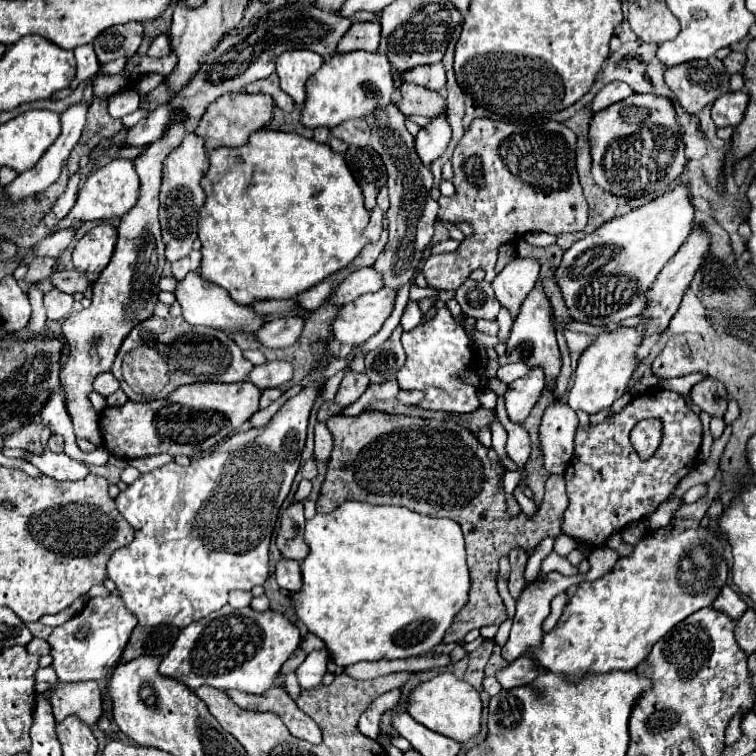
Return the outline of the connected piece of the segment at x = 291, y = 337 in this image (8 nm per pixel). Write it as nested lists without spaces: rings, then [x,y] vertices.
[[[279,318],[275,322],[263,324],[253,338],[259,340],[267,348],[287,348],[295,344],[303,330],[303,320],[301,318]]]

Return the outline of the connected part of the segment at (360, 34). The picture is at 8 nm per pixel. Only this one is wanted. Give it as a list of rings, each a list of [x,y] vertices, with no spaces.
[[[379,18],[371,22],[355,22],[347,30],[347,34],[339,40],[335,54],[355,52],[355,50],[375,52],[377,46],[379,46]]]

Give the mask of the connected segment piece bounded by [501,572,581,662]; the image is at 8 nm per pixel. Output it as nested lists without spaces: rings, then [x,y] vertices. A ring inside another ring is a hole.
[[[547,572],[547,574],[541,574],[537,580],[533,580],[531,584],[525,586],[525,590],[521,592],[519,600],[517,600],[517,614],[513,618],[513,628],[511,628],[511,634],[509,634],[509,640],[505,642],[503,646],[503,658],[505,660],[515,660],[519,658],[521,654],[525,654],[529,648],[535,648],[539,646],[541,638],[543,638],[543,630],[541,630],[541,624],[543,620],[549,616],[549,602],[565,592],[571,584],[579,584],[579,576],[563,576],[559,572]]]

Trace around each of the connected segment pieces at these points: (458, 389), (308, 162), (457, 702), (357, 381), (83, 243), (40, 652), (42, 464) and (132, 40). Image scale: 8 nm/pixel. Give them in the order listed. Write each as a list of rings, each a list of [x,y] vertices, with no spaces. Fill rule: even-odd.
[[[441,306],[433,320],[413,328],[411,332],[403,332],[401,344],[405,348],[407,360],[403,368],[397,372],[397,382],[401,390],[423,390],[425,410],[441,410],[441,412],[455,412],[455,414],[469,414],[475,412],[481,404],[477,400],[477,388],[471,384],[463,384],[455,376],[465,368],[477,364],[473,346],[469,336],[465,334],[463,326],[455,322],[451,312]]]
[[[257,130],[257,132],[251,134],[249,142],[243,144],[241,148],[215,148],[215,150],[211,150],[209,152],[209,164],[211,164],[209,172],[205,174],[205,178],[201,182],[201,186],[203,186],[203,190],[207,194],[207,200],[205,200],[205,206],[201,210],[201,218],[199,218],[199,226],[197,226],[199,240],[203,244],[203,248],[201,248],[203,260],[201,260],[199,274],[205,280],[209,280],[209,282],[221,286],[223,290],[227,290],[229,296],[237,304],[247,306],[247,304],[251,304],[255,300],[271,300],[271,298],[291,300],[297,294],[301,294],[301,292],[309,290],[311,286],[319,284],[327,276],[335,274],[337,270],[349,266],[353,262],[353,258],[363,250],[363,246],[369,244],[369,240],[363,236],[363,230],[365,230],[365,226],[369,222],[369,212],[363,206],[363,194],[361,194],[355,178],[351,176],[343,156],[333,152],[327,144],[319,144],[315,140],[307,140],[307,138],[299,136],[299,134],[285,134],[285,132],[275,132],[275,130]],[[251,174],[259,174],[259,190],[251,190]],[[311,178],[315,178],[315,182],[343,182],[343,184],[341,186],[329,186],[329,188],[325,188],[321,192],[313,192],[311,190]],[[249,190],[251,190],[251,212],[253,212],[251,218],[247,218],[247,214],[249,214]],[[263,190],[311,190],[311,194],[303,194],[303,198],[291,198],[291,202],[283,202],[283,206],[267,206],[267,202],[263,202]]]
[[[441,672],[435,678],[417,684],[407,698],[407,712],[411,714],[411,718],[431,728],[433,732],[439,732],[457,742],[465,742],[473,738],[475,734],[479,734],[481,708],[483,706],[481,706],[479,692],[469,682],[459,680],[451,672]]]
[[[345,370],[345,376],[341,380],[339,392],[335,396],[335,400],[341,406],[349,406],[353,404],[369,386],[369,378],[365,372],[353,372],[353,370]]]
[[[107,222],[97,224],[77,242],[73,250],[75,268],[87,274],[99,274],[109,264],[111,254],[115,250],[115,242],[117,242],[115,226]]]
[[[33,638],[27,644],[27,652],[37,654],[37,656],[45,656],[45,654],[49,654],[49,644],[45,640],[41,640],[41,638]]]
[[[47,450],[43,454],[21,456],[21,460],[37,466],[43,474],[55,480],[83,480],[89,474],[89,468],[85,464],[69,458],[65,452],[53,454],[51,450]]]
[[[127,22],[119,26],[111,26],[103,30],[95,40],[95,54],[101,64],[117,60],[117,58],[129,58],[137,52],[139,44],[143,40],[143,24],[141,22]]]

